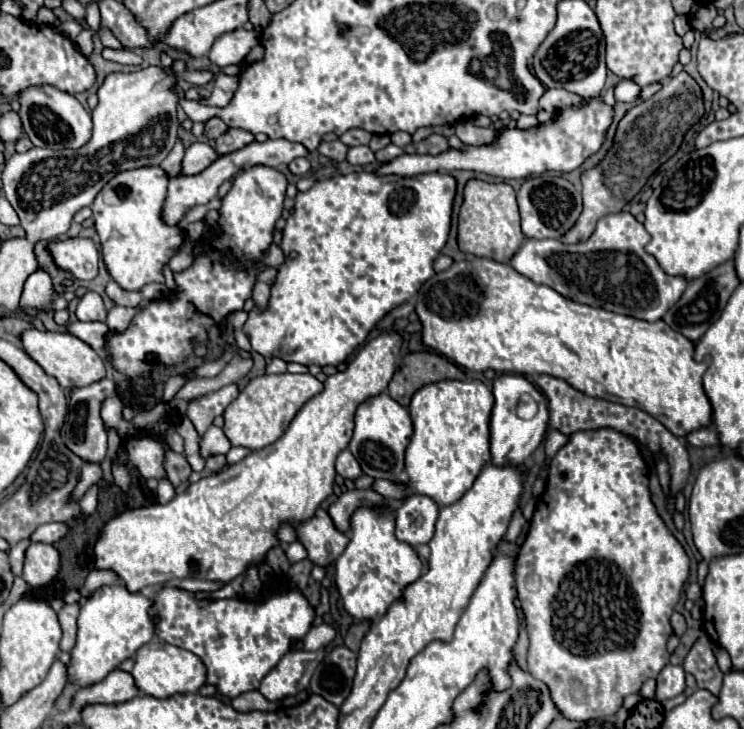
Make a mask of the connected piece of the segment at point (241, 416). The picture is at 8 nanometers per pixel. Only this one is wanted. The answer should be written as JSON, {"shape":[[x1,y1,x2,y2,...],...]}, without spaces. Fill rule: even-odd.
{"shape":[[284,373,284,375,256,377,224,409,224,413,222,413,224,433,234,447,246,447,250,451,264,449,284,435,284,431,288,429,288,425,292,423,292,419,300,411,300,407,308,399,318,395,322,389,324,389,324,385,310,373,306,373,306,375]]}

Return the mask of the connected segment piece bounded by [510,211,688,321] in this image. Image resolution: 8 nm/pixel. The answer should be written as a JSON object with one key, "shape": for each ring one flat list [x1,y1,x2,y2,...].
{"shape":[[628,211,604,215,594,233,580,243,566,245,560,239,524,239,510,265,536,283,548,285,562,297,612,313,644,321,658,321,676,305,688,281,684,275,666,275,652,255,646,253,648,233]]}

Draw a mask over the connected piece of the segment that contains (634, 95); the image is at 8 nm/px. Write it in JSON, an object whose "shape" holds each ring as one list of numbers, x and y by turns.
{"shape":[[618,81,614,85,614,97,616,101,626,101,626,103,636,103,640,95,640,87,632,81]]}

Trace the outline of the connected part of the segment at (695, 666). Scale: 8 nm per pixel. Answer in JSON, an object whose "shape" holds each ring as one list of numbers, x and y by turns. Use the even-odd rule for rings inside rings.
{"shape":[[708,635,698,637,696,643,692,645,692,649,688,651,682,667,686,673,692,673,696,677,700,689,708,689,714,695,718,695,724,673,720,671,720,667,716,663,716,655,714,655,712,647,714,647,714,643,712,643,712,639,708,639]]}

